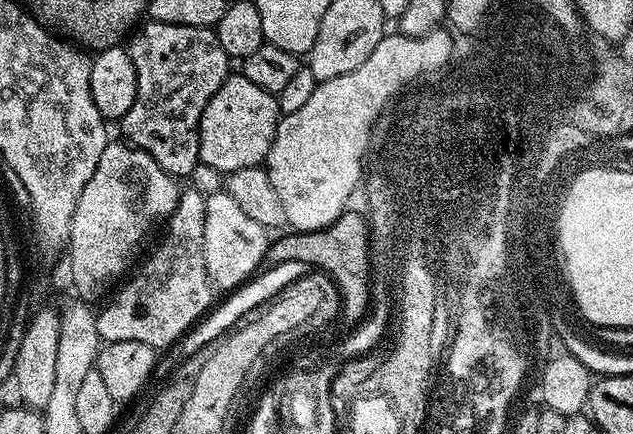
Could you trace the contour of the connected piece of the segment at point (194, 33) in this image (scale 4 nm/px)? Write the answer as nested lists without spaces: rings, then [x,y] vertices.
[[[155,20],[143,23],[129,37],[128,51],[132,58],[132,66],[136,66],[136,100],[132,102],[128,114],[124,114],[120,121],[122,132],[126,135],[123,136],[125,143],[144,150],[169,176],[193,177],[194,168],[200,163],[198,123],[204,114],[204,106],[208,106],[212,94],[216,94],[216,90],[220,90],[227,76],[231,75],[230,56],[224,54],[224,46],[220,46],[217,31],[213,28],[172,26],[168,22]]]

